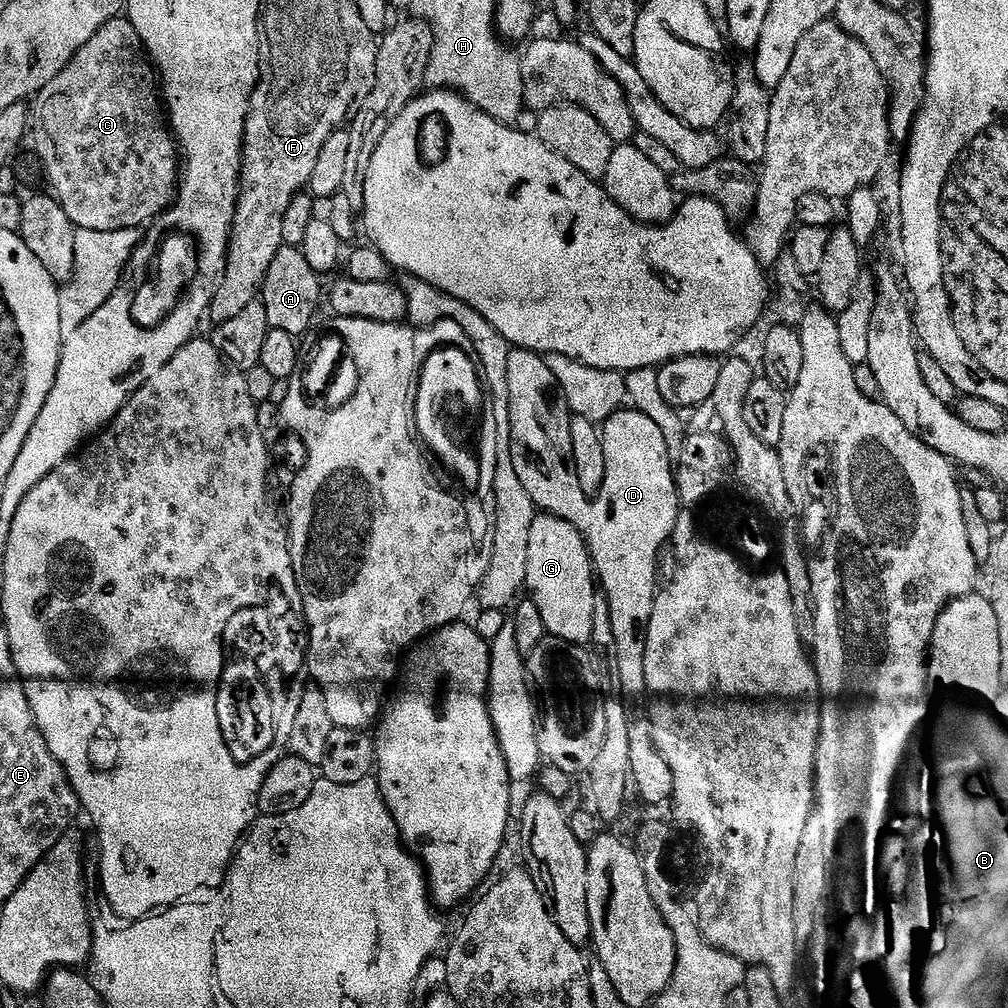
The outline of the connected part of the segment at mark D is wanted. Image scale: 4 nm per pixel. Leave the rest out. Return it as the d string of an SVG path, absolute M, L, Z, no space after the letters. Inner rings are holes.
M513 347L506 362L506 382L510 394L514 470L518 470L518 479L522 486L526 486L526 494L530 494L541 513L555 513L562 519L569 520L582 534L588 552L592 555L592 566L598 577L599 587L606 594L610 606L610 623L614 625L614 646L618 650L618 678L622 682L622 693L628 698L640 695L643 697L646 692L646 638L658 591L656 559L660 556L660 547L671 541L676 519L682 511L677 492L677 473L674 471L674 460L667 452L666 441L662 438L657 423L646 414L637 410L615 412L602 425L606 478L600 491L588 499L578 482L577 468L574 466L574 450L570 446L570 409L554 374L550 372L547 359L539 352ZM556 493L573 504L560 504L556 508Z

